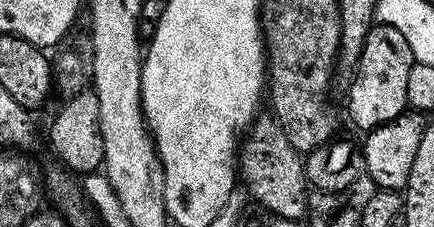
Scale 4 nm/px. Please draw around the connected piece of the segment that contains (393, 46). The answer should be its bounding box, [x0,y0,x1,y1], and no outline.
[349,22,415,133]

